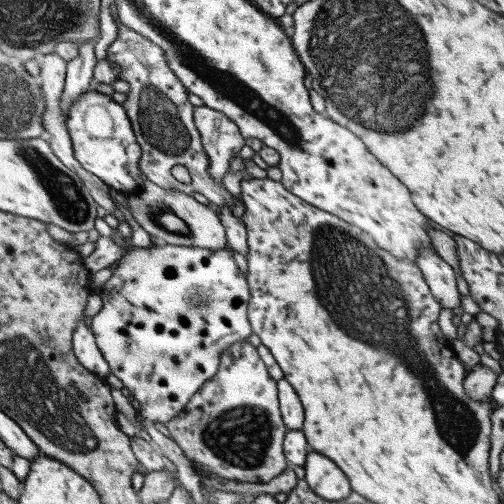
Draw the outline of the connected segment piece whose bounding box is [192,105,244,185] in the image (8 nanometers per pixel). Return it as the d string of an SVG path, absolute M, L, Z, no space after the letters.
M205 105L193 107L192 119L209 161L209 177L221 185L229 160L244 145L244 138L234 122Z

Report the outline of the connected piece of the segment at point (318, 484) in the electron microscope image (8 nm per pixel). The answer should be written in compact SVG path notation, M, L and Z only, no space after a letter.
M309 450L302 468L303 480L323 500L338 501L352 491L347 477L339 467L318 452Z

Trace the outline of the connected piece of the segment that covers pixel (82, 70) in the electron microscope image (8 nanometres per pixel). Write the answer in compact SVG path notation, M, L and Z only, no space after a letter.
M95 40L78 45L77 54L66 62L64 85L60 96L60 109L63 116L70 104L83 92L89 90L89 82L92 79L92 70L96 59L93 55Z

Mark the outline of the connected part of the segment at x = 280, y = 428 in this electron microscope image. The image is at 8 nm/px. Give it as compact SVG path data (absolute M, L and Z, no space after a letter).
M246 340L235 342L222 352L216 373L199 387L183 410L168 420L165 427L200 475L259 485L269 482L288 465L282 453L282 440L287 431L278 409L276 380L268 375L256 348Z

